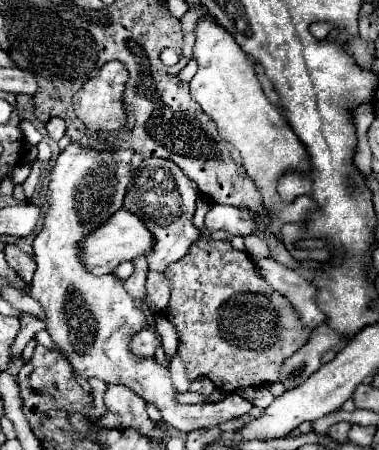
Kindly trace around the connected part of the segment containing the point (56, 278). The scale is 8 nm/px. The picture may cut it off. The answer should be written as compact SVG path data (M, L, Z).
M71 143L65 151L61 151L59 159L55 161L51 175L49 175L49 189L47 189L47 203L49 209L45 209L45 221L43 229L37 233L33 241L33 255L37 261L37 271L31 283L31 295L41 303L45 309L45 325L47 333L51 335L55 347L65 355L65 359L71 363L73 371L81 375L83 379L101 379L107 385L125 385L133 389L139 397L145 401L151 401L157 405L161 411L161 417L167 425L181 433L195 431L199 427L211 427L211 425L221 425L223 421L229 421L231 417L239 417L249 413L253 407L247 399L243 399L237 393L229 393L223 401L219 403L199 403L199 405L179 405L175 401L175 387L169 379L169 369L161 367L155 363L155 359L139 359L131 353L129 343L133 333L143 329L147 325L147 315L135 305L135 301L127 295L123 289L123 281L109 275L95 277L83 269L83 263L79 261L79 241L91 233L91 229L99 227L111 213L123 207L123 197L127 193L127 185L131 181L131 157L133 151L95 151L87 149L83 145Z

